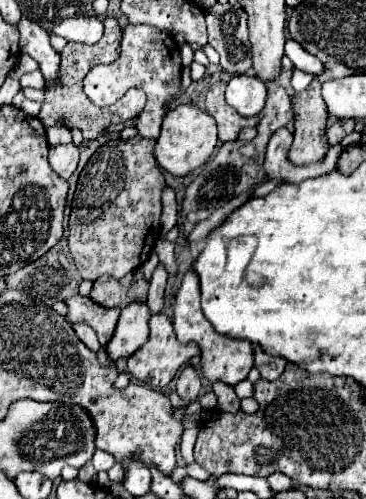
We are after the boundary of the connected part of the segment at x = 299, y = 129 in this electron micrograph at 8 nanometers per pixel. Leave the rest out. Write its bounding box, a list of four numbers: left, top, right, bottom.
[289,78,329,164]

